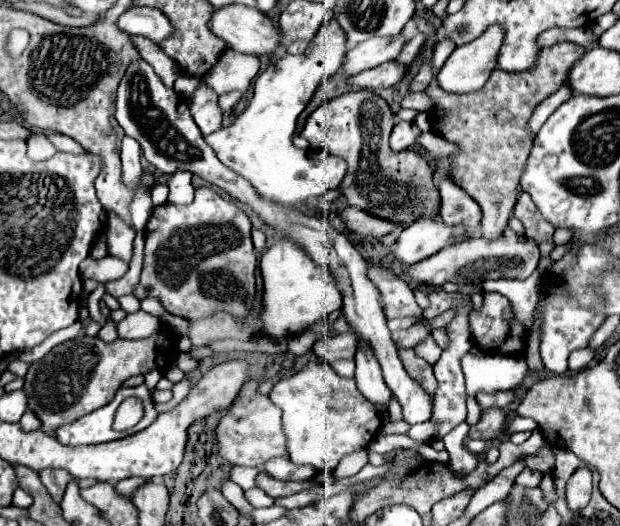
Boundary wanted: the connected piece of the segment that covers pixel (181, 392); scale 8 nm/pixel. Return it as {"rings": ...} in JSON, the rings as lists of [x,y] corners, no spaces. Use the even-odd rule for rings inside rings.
{"rings":[[[185,378],[185,380],[181,380],[179,384],[175,384],[175,388],[173,388],[173,398],[171,398],[169,402],[165,402],[165,404],[155,404],[155,408],[157,408],[157,410],[163,410],[163,412],[175,408],[175,406],[189,394],[189,390],[191,390],[191,380]]]}

